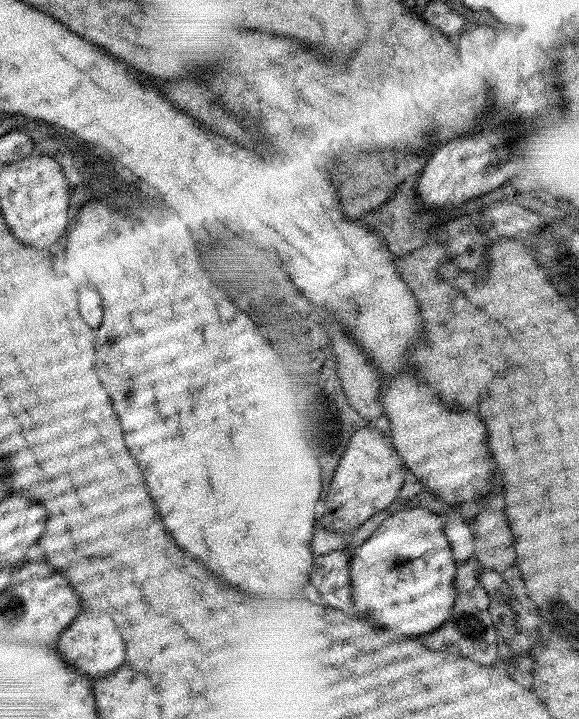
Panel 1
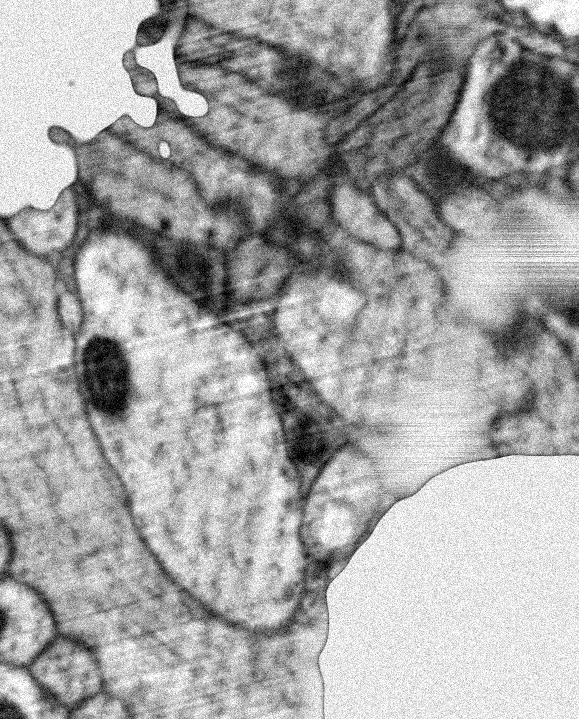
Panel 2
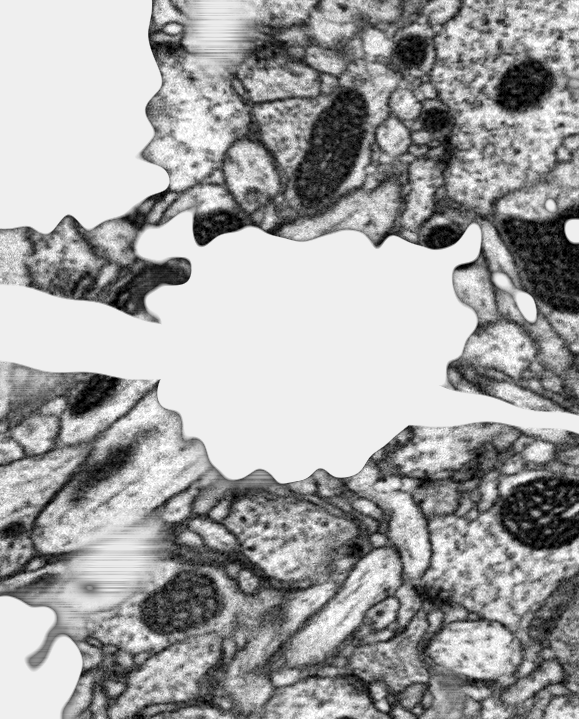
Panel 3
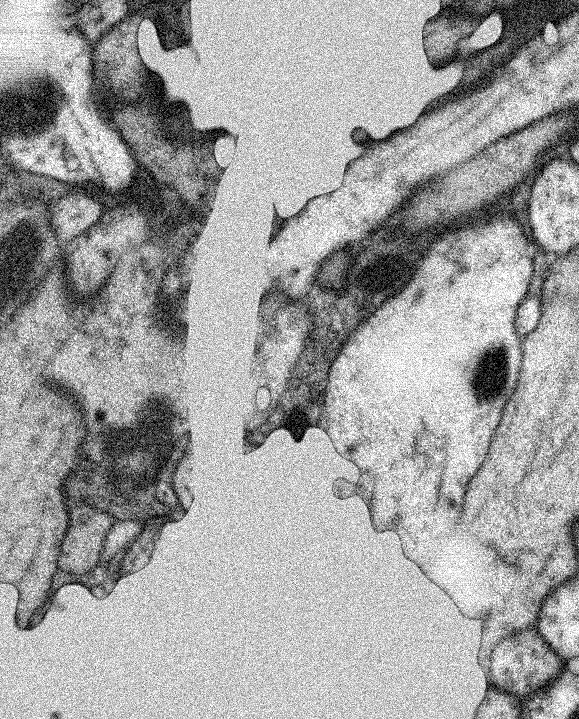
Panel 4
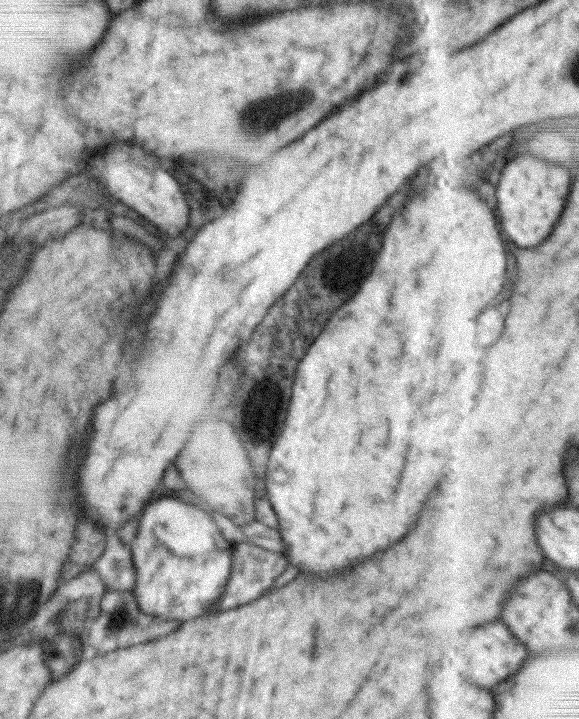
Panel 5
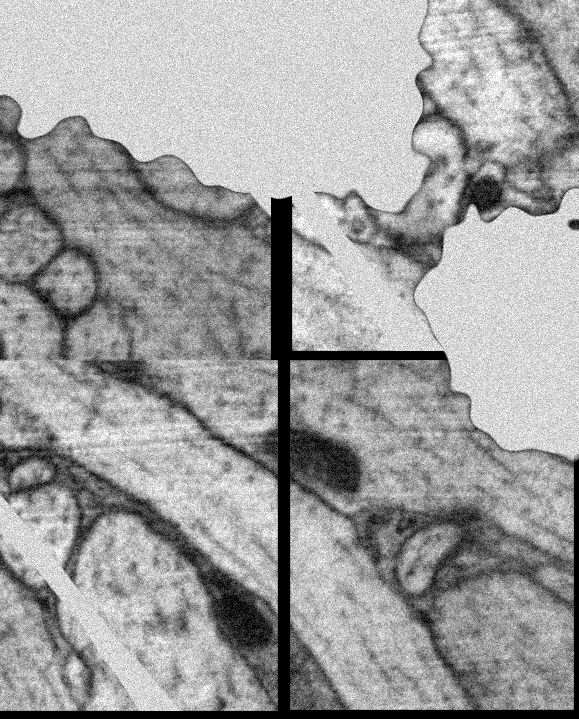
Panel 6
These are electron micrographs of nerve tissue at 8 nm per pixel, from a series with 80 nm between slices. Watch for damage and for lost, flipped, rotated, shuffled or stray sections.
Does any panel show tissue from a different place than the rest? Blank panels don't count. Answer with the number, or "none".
3

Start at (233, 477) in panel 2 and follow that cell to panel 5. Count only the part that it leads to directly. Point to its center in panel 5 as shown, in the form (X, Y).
(374, 407)

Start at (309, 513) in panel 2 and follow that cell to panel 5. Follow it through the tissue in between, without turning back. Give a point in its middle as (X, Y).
(212, 464)

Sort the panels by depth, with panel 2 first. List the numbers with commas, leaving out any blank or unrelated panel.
2, 4, 1, 5, 6

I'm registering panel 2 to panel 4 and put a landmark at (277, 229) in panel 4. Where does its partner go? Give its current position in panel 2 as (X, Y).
(326, 225)

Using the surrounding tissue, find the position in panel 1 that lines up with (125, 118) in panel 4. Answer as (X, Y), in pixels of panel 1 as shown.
(442, 113)

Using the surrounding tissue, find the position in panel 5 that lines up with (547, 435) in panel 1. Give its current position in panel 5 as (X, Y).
(41, 430)

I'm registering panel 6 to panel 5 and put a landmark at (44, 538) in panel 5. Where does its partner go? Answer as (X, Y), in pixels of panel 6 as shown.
(558, 163)

